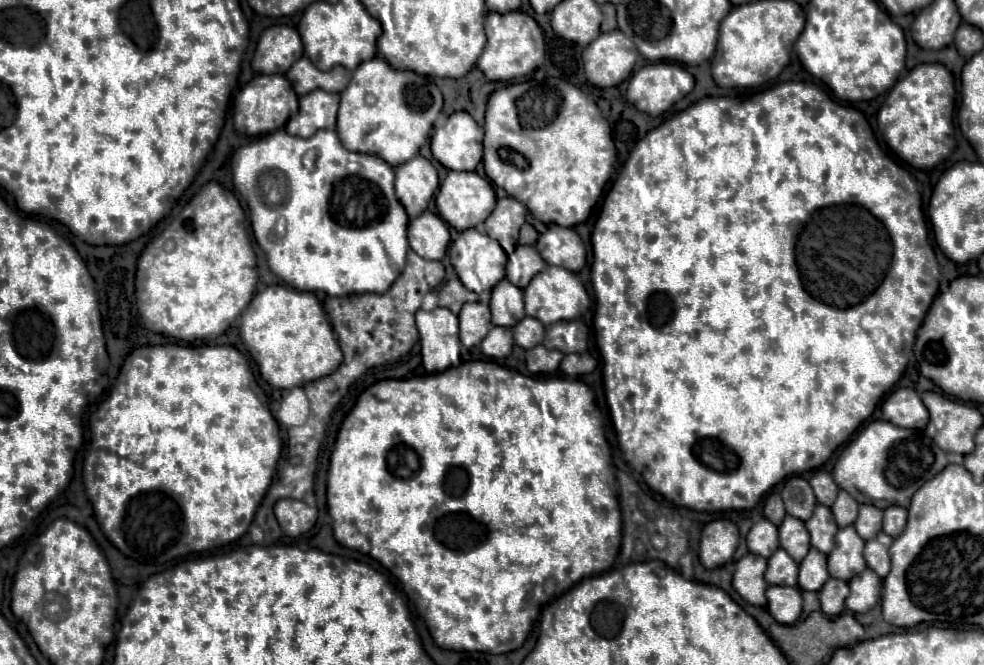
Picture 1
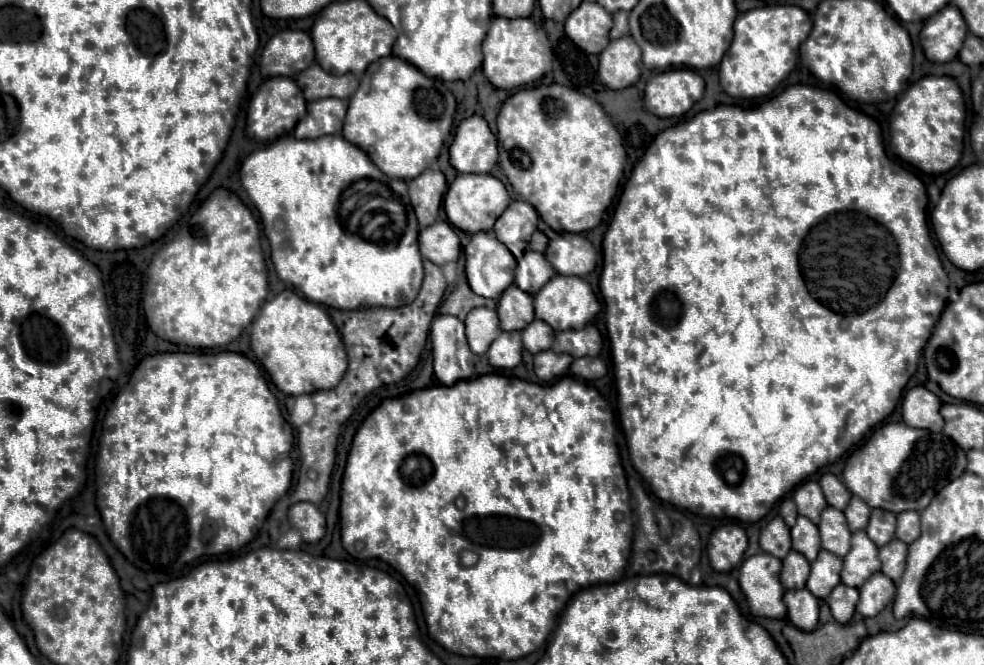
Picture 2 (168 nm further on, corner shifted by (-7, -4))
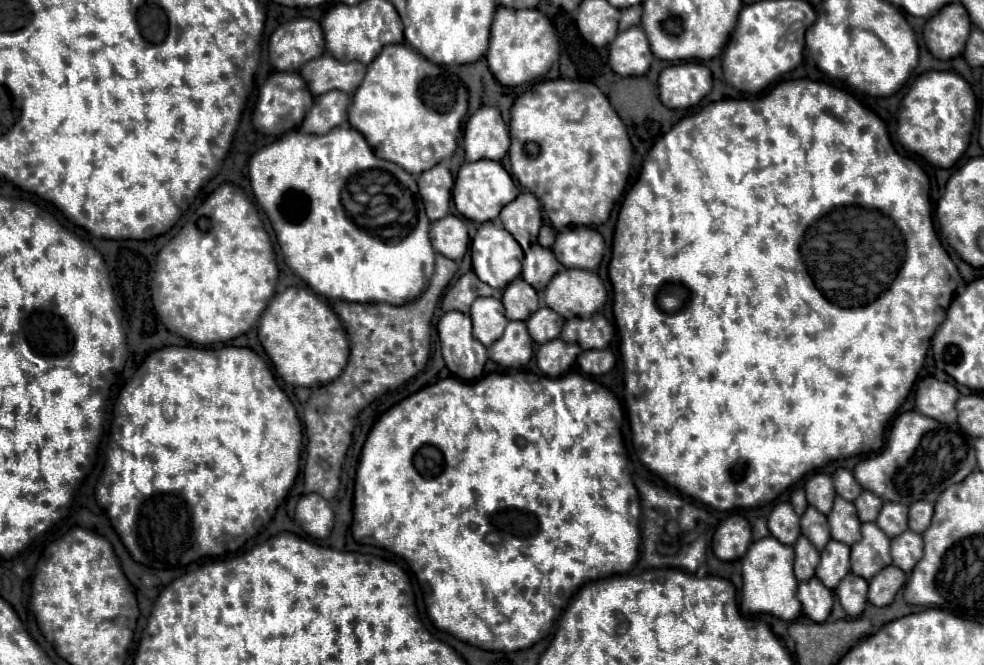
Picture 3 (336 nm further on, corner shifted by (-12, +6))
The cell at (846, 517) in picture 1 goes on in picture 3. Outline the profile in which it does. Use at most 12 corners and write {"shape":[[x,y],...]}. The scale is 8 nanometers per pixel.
{"shape":[[862,491],[854,501],[862,523],[876,521],[882,499]]}

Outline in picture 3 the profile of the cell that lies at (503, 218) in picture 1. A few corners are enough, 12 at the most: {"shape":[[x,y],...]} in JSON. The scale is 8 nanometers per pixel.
{"shape":[[524,191],[504,211],[504,229],[528,249],[542,225],[540,201]]}

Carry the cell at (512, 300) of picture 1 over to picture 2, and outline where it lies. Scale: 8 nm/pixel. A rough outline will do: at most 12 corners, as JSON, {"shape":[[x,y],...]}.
{"shape":[[511,285],[498,300],[501,329],[525,329],[533,299]]}

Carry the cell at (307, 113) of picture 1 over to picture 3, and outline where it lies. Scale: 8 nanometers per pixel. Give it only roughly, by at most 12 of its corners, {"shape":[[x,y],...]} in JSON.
{"shape":[[318,95],[300,131],[322,135],[346,125],[350,95]]}

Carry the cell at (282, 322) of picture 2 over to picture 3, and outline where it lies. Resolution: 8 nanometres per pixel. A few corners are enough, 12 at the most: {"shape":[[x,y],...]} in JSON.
{"shape":[[288,287],[258,337],[282,379],[330,383],[348,361],[338,315]]}

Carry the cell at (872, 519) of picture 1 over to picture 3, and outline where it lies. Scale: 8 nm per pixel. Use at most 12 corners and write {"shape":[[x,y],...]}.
{"shape":[[888,503],[876,525],[896,537],[908,529],[908,507]]}

